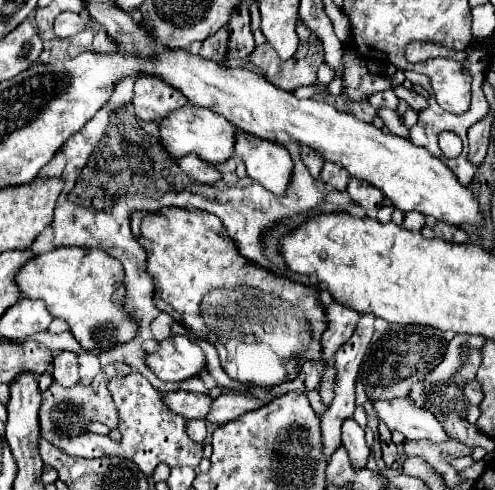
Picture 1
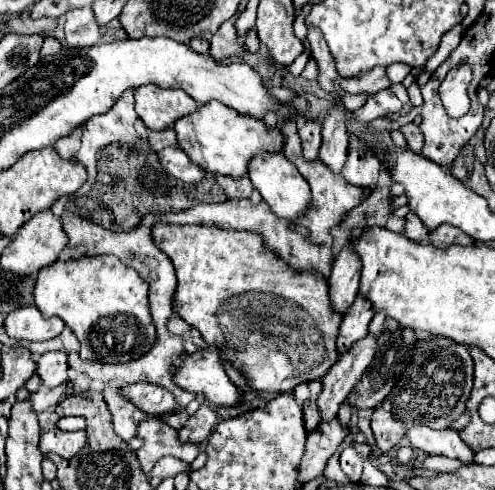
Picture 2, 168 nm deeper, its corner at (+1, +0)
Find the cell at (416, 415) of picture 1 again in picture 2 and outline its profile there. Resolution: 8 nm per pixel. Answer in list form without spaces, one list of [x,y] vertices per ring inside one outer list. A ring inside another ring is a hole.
[[[424,424],[412,426],[406,432],[406,440],[412,448],[426,454],[440,454],[446,458],[458,458],[462,462],[472,462],[474,452],[454,430],[434,430]]]

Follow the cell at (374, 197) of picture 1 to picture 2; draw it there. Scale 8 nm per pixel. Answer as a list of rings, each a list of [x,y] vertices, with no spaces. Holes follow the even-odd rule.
[[[350,134],[350,148],[348,148],[348,160],[342,170],[342,176],[358,186],[358,188],[372,188],[378,184],[380,176],[380,160],[362,144],[354,134]]]

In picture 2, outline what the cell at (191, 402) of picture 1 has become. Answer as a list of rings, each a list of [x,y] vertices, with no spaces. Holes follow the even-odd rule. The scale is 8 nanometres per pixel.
[[[130,384],[122,388],[122,394],[146,414],[164,416],[166,412],[178,412],[176,398],[156,384]]]

